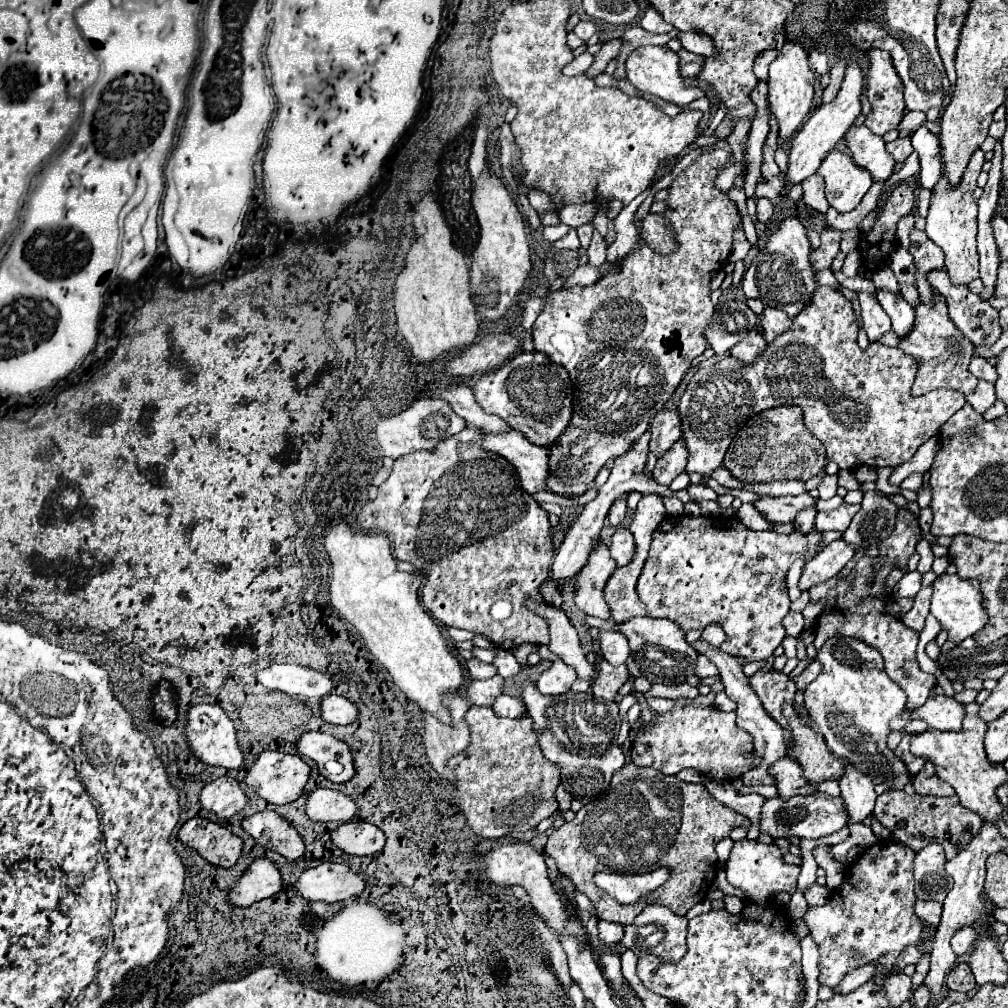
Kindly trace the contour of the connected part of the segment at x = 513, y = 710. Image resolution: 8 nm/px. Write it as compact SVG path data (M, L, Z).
M500 694L492 704L492 708L498 716L504 716L504 718L522 718L526 714L524 704L520 704L520 700L506 694Z

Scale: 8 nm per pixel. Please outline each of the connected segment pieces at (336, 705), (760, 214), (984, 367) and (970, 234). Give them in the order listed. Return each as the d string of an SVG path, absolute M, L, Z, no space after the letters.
M324 696L320 700L320 716L328 722L328 724L336 724L336 726L344 726L356 720L358 716L358 708L356 704L352 704L350 700L346 700L344 696Z
M764 198L756 200L756 218L758 218L758 222L768 222L772 212L774 212L774 204L770 200L764 200Z
M974 356L972 358L972 362L970 362L970 368L968 368L970 372L972 372L972 376L976 376L978 380L986 380L986 382L996 382L996 370L994 370L994 366L986 360L986 358L980 358L980 356Z
M976 150L970 156L968 168L964 170L964 180L958 186L952 186L948 178L942 174L938 184L932 190L930 198L930 212L926 216L926 234L928 238L944 250L944 264L946 272L950 274L954 284L970 284L978 278L978 252L976 252L976 200L972 192L976 188L976 178L984 164L984 152Z

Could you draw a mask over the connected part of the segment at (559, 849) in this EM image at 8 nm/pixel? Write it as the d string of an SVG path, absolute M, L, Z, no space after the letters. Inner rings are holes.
M630 762L618 772L614 772L610 790L606 790L602 798L582 806L572 822L562 824L558 830L550 834L544 846L544 852L554 858L558 872L568 876L574 882L574 886L592 900L600 920L620 922L626 926L626 924L632 924L632 920L646 905L662 904L662 906L668 906L674 914L684 916L694 904L704 900L716 878L718 862L716 862L714 848L724 836L730 834L734 826L750 828L750 822L746 822L742 814L718 802L702 784L686 784L676 776L666 776L652 768L638 768ZM662 866L670 868L670 878L664 884L664 888L658 888L656 892L649 894L646 903L645 899L640 899L636 904L620 904L618 900L612 900L606 892L602 892L592 880L596 872L634 874L634 872L650 872L652 868L662 868Z

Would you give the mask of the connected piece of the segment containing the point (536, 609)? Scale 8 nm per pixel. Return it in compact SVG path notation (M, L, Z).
M526 600L526 606L530 608L530 612L540 614L540 618L544 618L548 622L550 628L550 652L556 654L564 664L572 666L578 674L578 678L592 678L596 676L594 666L586 660L586 654L582 652L580 640L576 630L572 628L572 624L568 622L566 614L556 608L550 606L546 602L534 602L534 600Z

